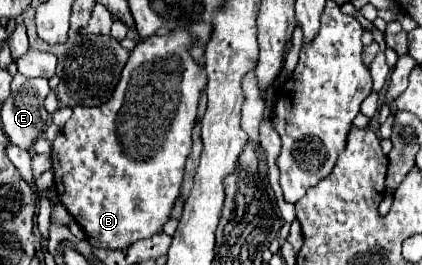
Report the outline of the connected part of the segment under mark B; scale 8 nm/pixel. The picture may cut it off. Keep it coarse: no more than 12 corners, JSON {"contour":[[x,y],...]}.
{"contour":[[187,30],[139,42],[53,142],[95,248],[161,232],[207,86]]}

